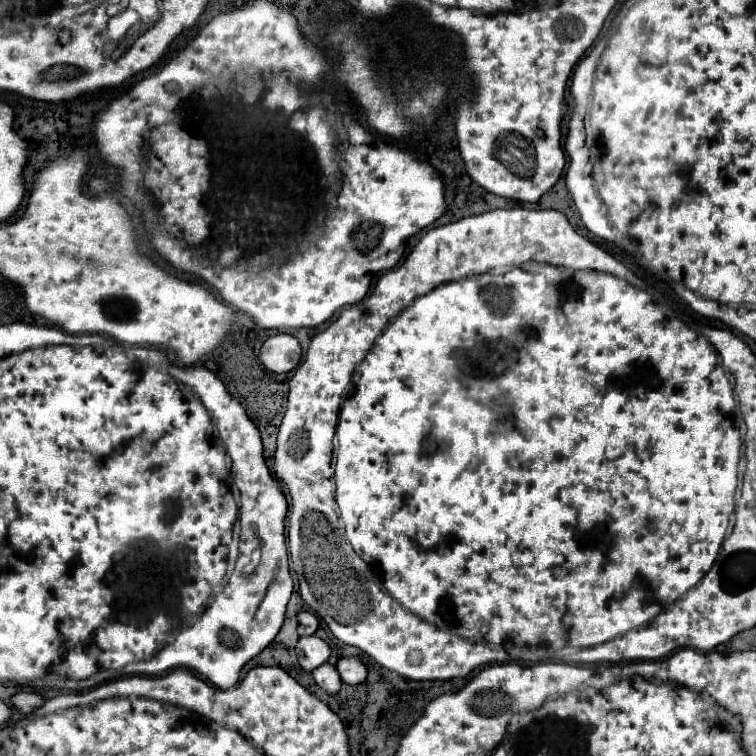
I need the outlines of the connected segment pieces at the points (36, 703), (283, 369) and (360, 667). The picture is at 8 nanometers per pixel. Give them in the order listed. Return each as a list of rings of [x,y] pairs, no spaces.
[[[17,693],[11,697],[11,703],[17,709],[21,709],[23,713],[33,713],[35,709],[39,709],[45,703],[45,699],[37,693]]]
[[[273,335],[263,343],[259,359],[273,373],[287,373],[299,365],[301,345],[293,335]]]
[[[341,657],[337,661],[337,671],[341,675],[341,679],[349,685],[357,685],[363,683],[367,677],[367,669],[365,665],[357,659],[357,657]]]

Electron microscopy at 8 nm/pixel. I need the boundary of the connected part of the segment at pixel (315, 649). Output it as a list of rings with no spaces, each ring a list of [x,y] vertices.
[[[311,635],[311,637],[301,637],[297,641],[297,659],[299,659],[299,665],[305,669],[305,671],[313,671],[315,667],[319,667],[319,663],[325,663],[331,655],[331,649],[329,645],[319,639],[317,635]]]

